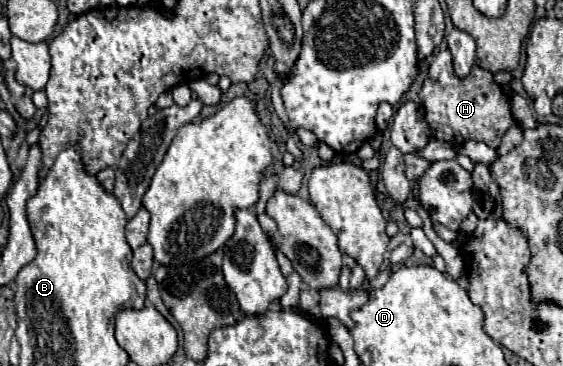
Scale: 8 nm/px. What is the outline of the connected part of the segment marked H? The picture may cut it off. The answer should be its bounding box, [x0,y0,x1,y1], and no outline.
[420,49,514,149]

